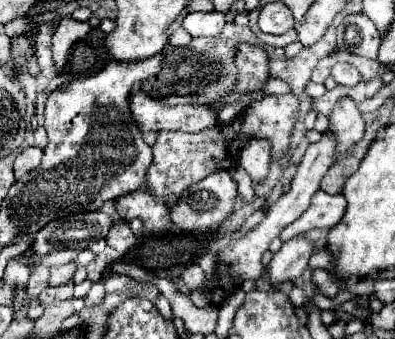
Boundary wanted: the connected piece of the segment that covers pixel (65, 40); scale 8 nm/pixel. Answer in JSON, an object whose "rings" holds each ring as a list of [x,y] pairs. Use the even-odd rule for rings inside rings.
{"rings":[[[64,16],[52,36],[52,52],[54,52],[54,62],[58,72],[64,68],[70,48],[74,42],[82,40],[86,34],[90,32],[90,24],[88,22],[80,22],[74,20],[72,16]]]}

